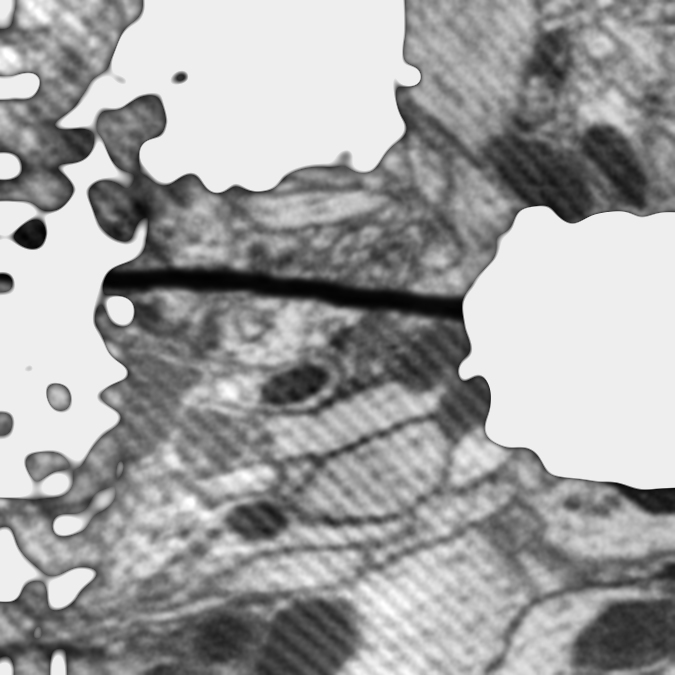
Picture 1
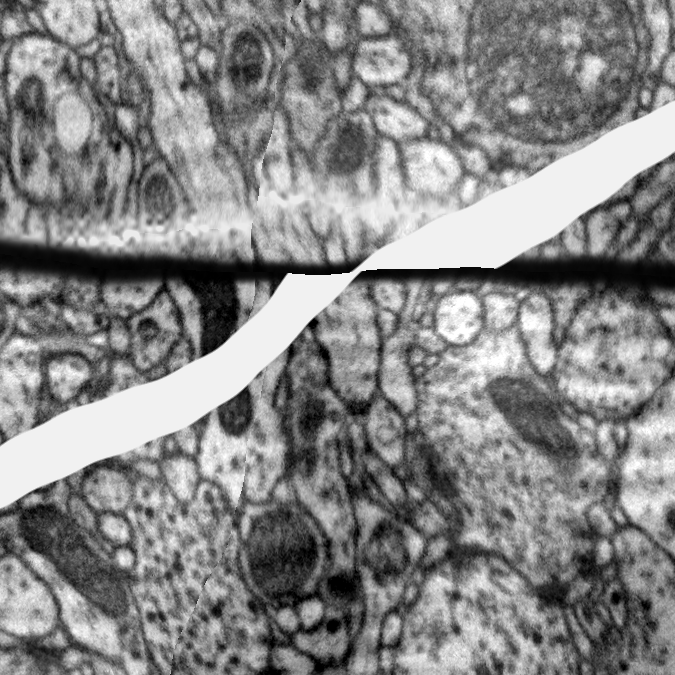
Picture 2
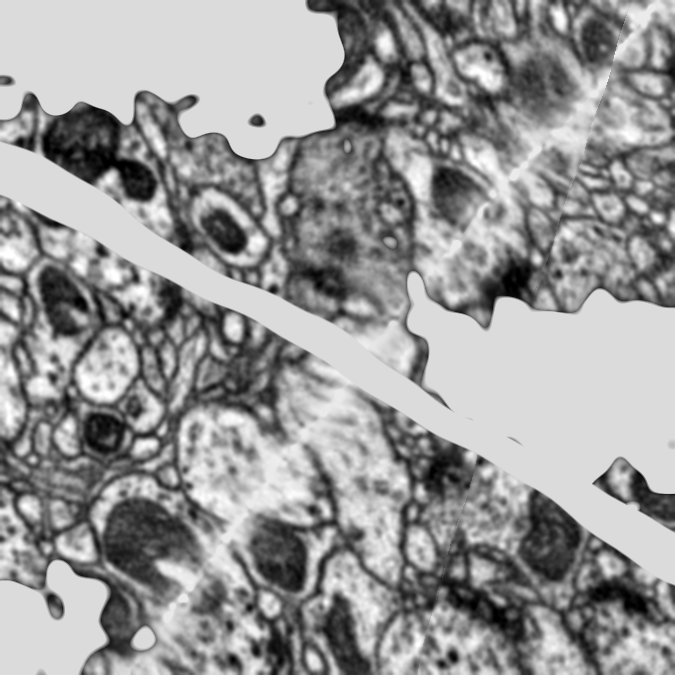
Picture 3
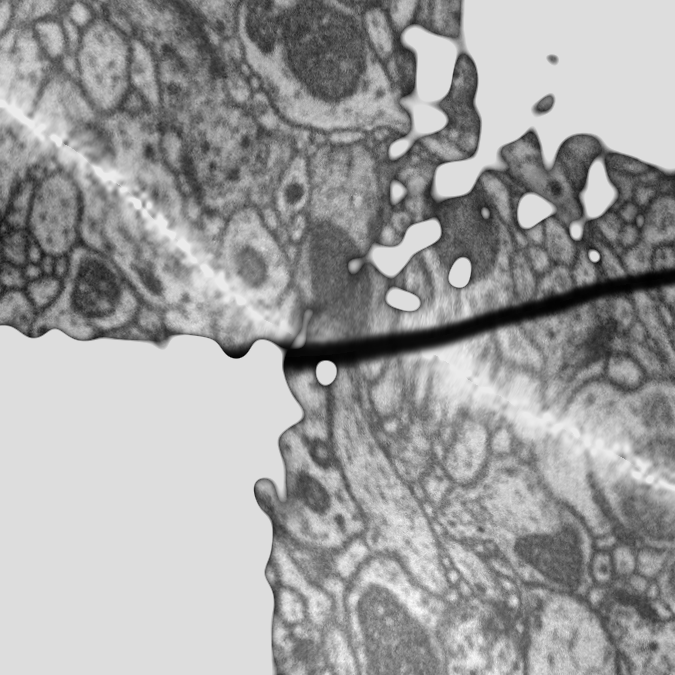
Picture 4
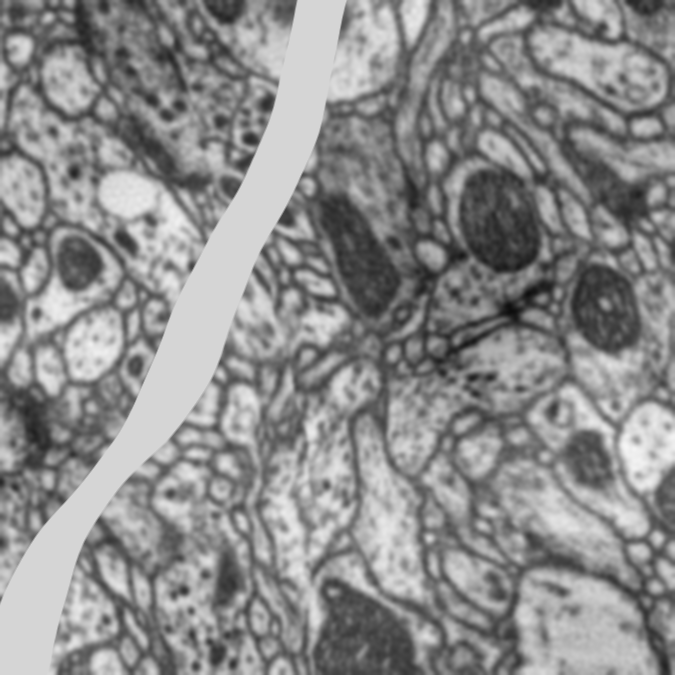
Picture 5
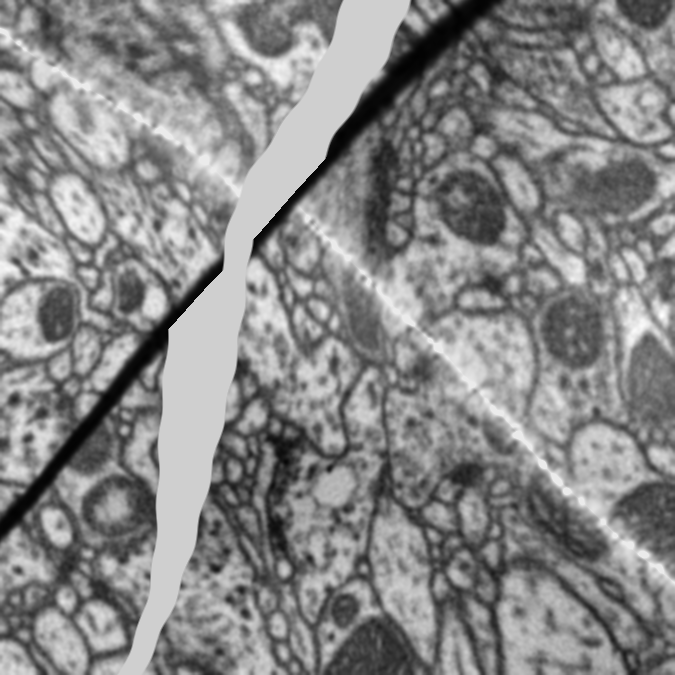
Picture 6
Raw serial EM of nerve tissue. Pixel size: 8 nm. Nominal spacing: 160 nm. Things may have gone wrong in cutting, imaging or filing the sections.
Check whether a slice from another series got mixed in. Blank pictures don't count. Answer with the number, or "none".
1

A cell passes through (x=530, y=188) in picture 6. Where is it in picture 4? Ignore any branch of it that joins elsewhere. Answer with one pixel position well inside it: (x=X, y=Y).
(x=317, y=61)

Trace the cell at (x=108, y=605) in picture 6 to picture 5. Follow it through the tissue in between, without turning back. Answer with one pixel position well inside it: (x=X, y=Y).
(x=147, y=674)

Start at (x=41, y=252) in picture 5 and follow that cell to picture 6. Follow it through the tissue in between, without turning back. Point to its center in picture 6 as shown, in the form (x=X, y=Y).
(x=104, y=298)

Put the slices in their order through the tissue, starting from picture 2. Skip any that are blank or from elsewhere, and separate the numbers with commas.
2, 3, 4, 5, 6

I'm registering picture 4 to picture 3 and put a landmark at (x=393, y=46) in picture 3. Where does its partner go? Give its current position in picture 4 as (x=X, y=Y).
(x=389, y=66)

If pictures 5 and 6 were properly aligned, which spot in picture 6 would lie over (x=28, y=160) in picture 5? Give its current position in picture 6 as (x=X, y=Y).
(x=74, y=194)

